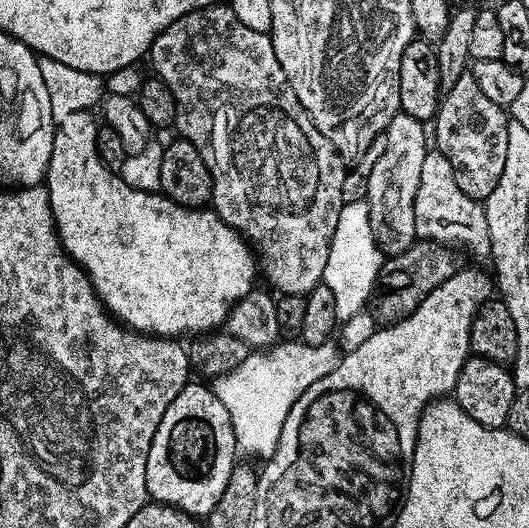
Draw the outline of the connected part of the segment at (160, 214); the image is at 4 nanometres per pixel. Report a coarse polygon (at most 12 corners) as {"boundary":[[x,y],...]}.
{"boundary":[[93,111],[57,121],[58,239],[119,324],[221,329],[255,253],[209,207],[136,190]]}

